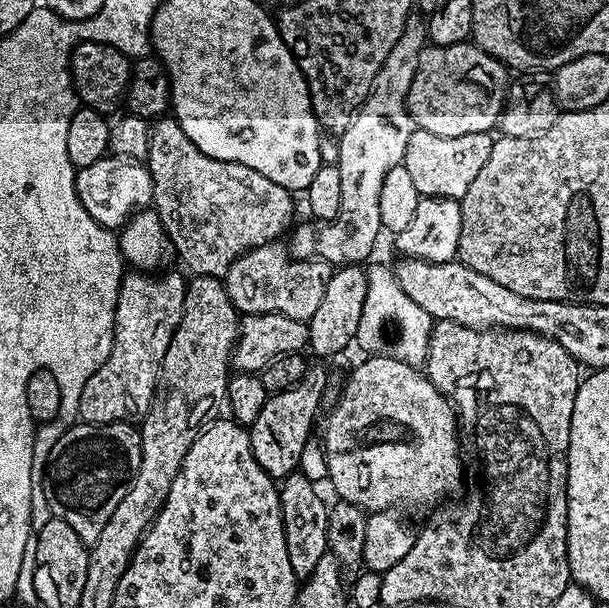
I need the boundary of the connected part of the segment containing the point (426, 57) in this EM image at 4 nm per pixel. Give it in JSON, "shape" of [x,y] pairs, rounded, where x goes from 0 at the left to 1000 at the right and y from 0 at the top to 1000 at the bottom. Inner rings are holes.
{"shape":[[[778,71],[759,74],[708,74],[696,79],[685,104],[685,123],[672,143],[668,179],[686,211],[711,215],[711,222],[770,222],[772,219],[806,219],[819,204],[826,173],[833,166],[836,138],[834,109],[803,90]]]}

